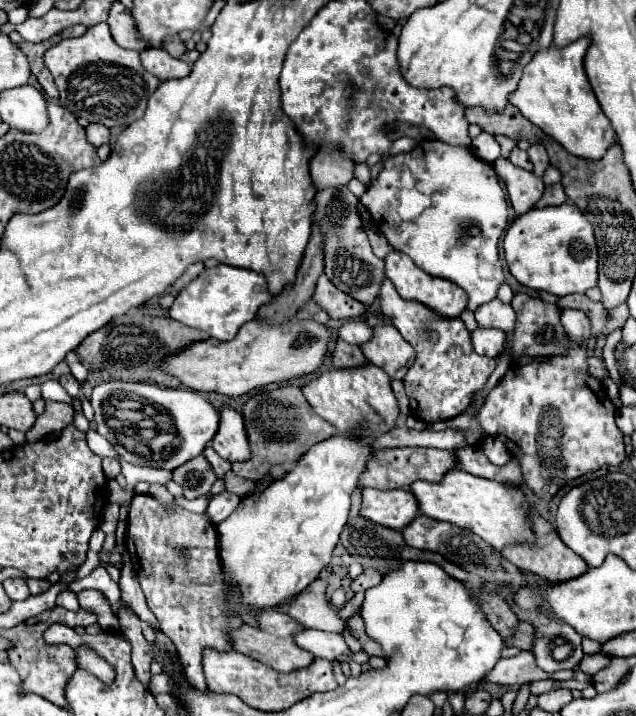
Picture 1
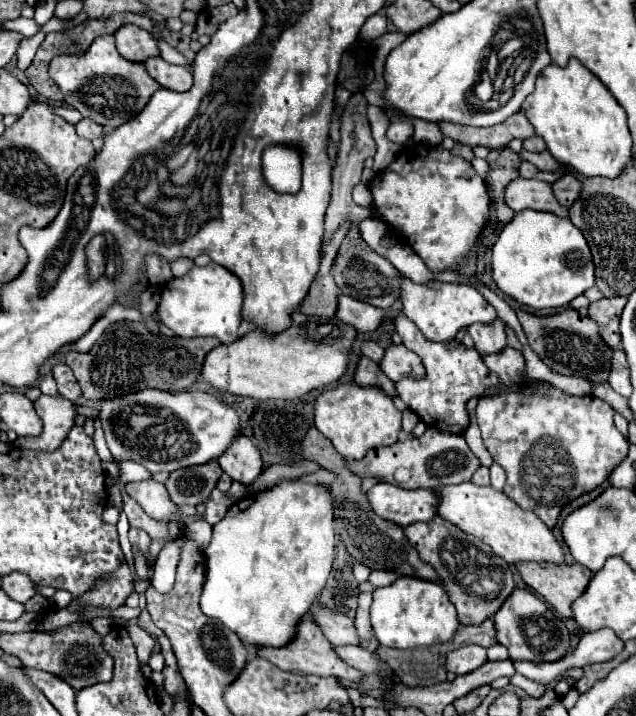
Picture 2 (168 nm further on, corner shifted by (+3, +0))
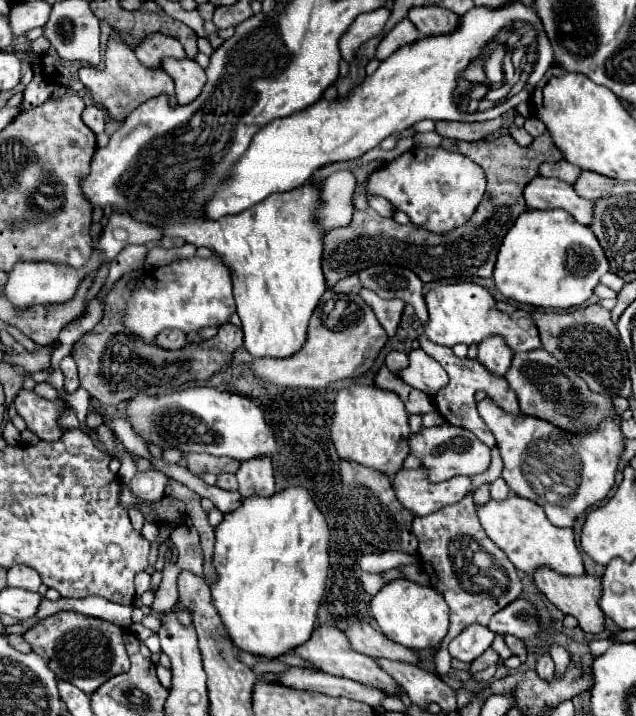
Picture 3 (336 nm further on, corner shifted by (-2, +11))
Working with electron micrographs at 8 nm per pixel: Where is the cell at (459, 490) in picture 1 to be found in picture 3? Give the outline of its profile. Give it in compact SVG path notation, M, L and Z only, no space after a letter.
M510 495L504 501L496 501L490 497L484 505L476 505L476 513L488 537L508 555L508 559L516 565L516 569L528 573L530 577L532 571L540 565L550 565L554 571L564 575L584 573L582 557L574 543L572 529L554 527L544 515L544 509L534 501L522 499L518 495Z

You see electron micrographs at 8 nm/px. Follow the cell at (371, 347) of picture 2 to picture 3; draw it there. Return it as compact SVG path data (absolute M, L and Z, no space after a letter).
M390 351L390 353L386 355L386 365L388 365L388 369L390 369L392 373L396 373L398 369L402 369L402 367L408 365L408 357L406 357L406 353Z

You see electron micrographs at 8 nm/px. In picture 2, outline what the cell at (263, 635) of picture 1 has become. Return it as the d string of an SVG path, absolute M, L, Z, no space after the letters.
M303 618L299 622L297 628L297 638L283 646L283 648L255 648L255 654L269 660L271 664L275 664L277 668L285 670L285 672L293 672L293 674L313 674L313 676L321 676L321 678L345 678L349 682L359 682L363 678L363 674L359 670L349 668L335 652L333 644L329 644L329 640L323 636L323 632L319 630L319 626L311 620L311 618Z

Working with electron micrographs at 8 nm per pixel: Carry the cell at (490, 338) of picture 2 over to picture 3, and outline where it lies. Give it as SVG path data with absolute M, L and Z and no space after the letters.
M486 337L478 345L478 361L496 375L504 375L512 361L512 349L504 345L502 337Z

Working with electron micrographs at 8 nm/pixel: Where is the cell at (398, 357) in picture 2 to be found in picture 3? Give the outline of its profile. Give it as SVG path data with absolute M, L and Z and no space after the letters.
M412 349L408 353L408 367L400 369L398 375L414 389L420 389L428 395L438 393L448 383L448 375L442 365L438 365L438 361L422 349Z

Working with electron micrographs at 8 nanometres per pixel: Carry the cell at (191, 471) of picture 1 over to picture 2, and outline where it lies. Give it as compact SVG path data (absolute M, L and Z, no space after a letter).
M211 460L203 466L195 468L181 468L169 474L165 488L169 492L171 502L175 504L193 504L197 506L199 500L207 500L211 490L215 488L219 476L223 474L217 460Z

